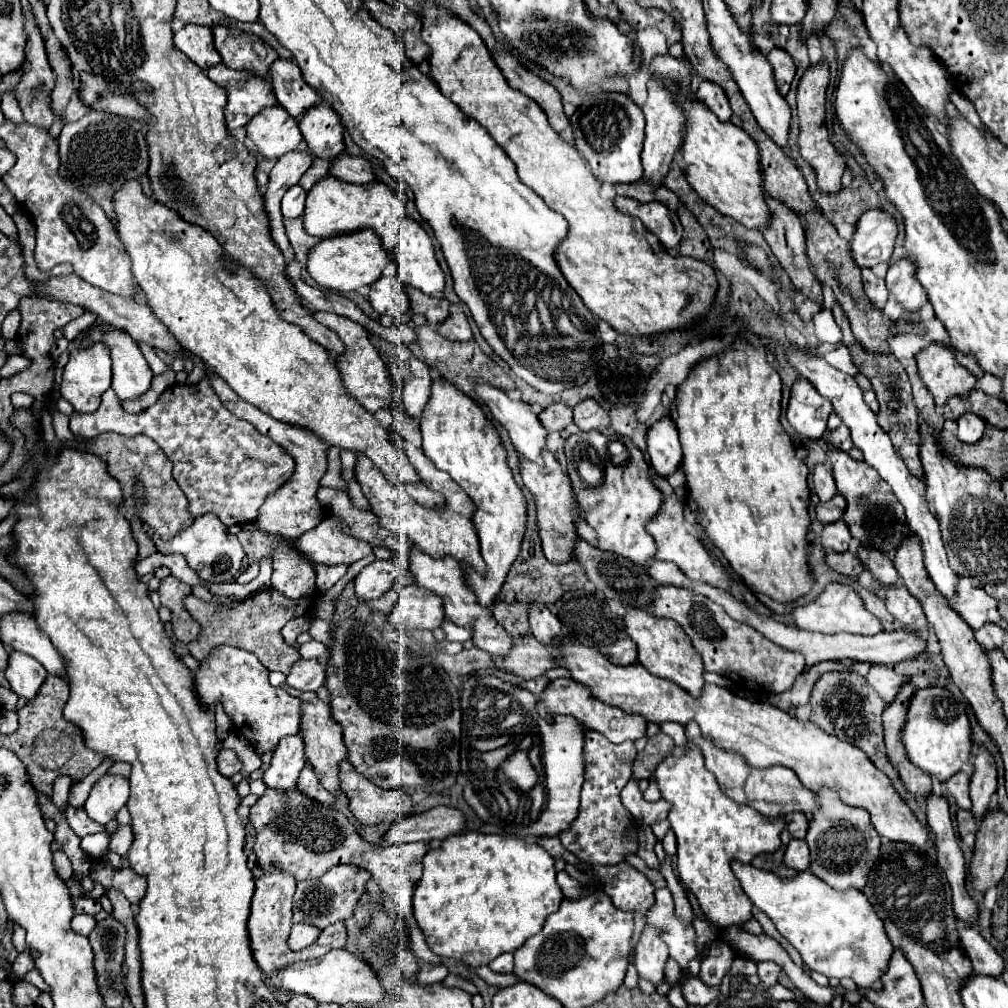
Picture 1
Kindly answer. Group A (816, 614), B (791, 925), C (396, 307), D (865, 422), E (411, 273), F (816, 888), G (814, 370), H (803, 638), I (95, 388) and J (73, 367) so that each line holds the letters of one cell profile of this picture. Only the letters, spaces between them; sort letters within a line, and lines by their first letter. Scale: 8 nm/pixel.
A
B F
C
D G
E
H
I J

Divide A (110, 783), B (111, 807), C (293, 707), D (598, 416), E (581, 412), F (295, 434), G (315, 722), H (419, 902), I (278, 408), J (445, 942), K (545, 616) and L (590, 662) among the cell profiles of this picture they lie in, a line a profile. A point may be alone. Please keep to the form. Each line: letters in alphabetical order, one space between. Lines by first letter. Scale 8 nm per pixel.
A B
C
D E
F
G
H J
I
K
L

